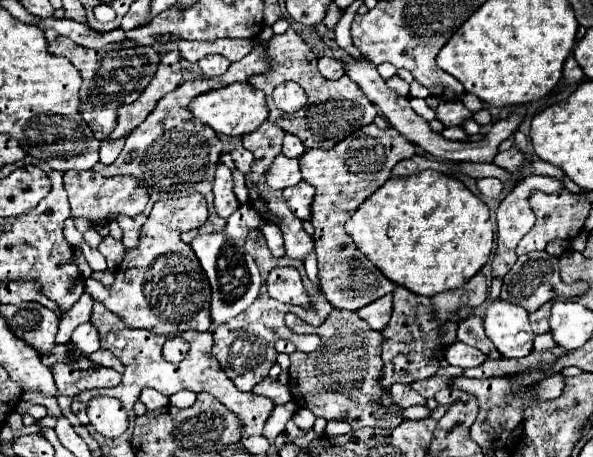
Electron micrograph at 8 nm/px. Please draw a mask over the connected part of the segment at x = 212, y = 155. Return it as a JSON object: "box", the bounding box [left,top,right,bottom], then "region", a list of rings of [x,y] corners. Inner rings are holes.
{"box":[93,41,271,251],"region":[[[257,41],[253,45],[253,51],[249,55],[245,55],[241,61],[231,63],[231,67],[221,75],[221,77],[195,77],[191,81],[181,83],[173,93],[167,93],[165,97],[161,97],[161,101],[157,103],[157,107],[153,109],[153,113],[149,113],[149,117],[137,125],[137,129],[133,129],[133,133],[129,133],[125,147],[121,151],[121,155],[115,159],[113,165],[103,165],[97,163],[93,169],[97,173],[101,173],[103,177],[113,177],[113,175],[127,175],[127,177],[137,177],[137,181],[141,181],[141,185],[145,185],[149,189],[149,205],[145,207],[143,213],[139,213],[137,217],[121,217],[119,219],[119,227],[123,229],[123,247],[125,251],[135,249],[139,243],[139,231],[145,223],[145,219],[151,213],[151,205],[159,199],[173,199],[173,197],[183,197],[183,195],[191,195],[191,193],[201,193],[207,199],[209,205],[209,219],[205,225],[201,225],[199,229],[193,229],[189,233],[183,233],[183,241],[191,243],[197,235],[203,233],[221,233],[227,225],[225,219],[221,219],[215,209],[213,209],[213,193],[211,193],[211,185],[213,185],[213,177],[215,177],[215,167],[219,163],[223,145],[219,145],[219,141],[215,139],[217,135],[203,123],[193,121],[193,115],[189,111],[189,101],[205,91],[211,89],[219,89],[231,83],[245,83],[249,77],[259,75],[259,73],[267,73],[271,71],[271,61],[267,59],[267,49],[261,41]],[[169,129],[177,129],[177,131],[189,131],[189,133],[197,133],[203,135],[203,143],[197,143],[199,137],[189,137],[189,143],[175,143],[175,139],[159,139],[163,135],[163,131]],[[217,143],[217,147],[213,147]]]}

